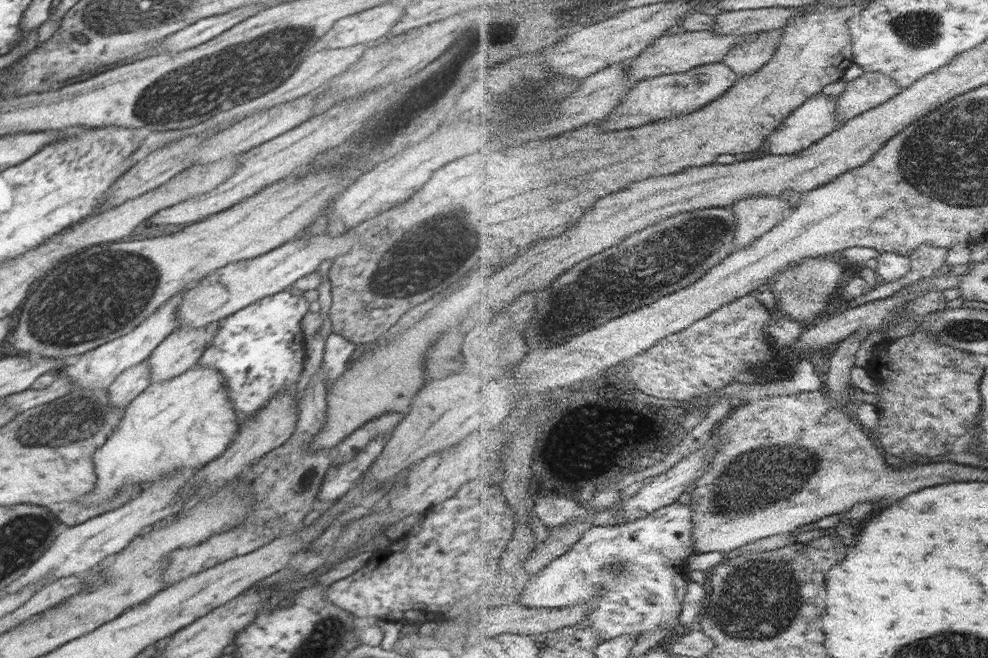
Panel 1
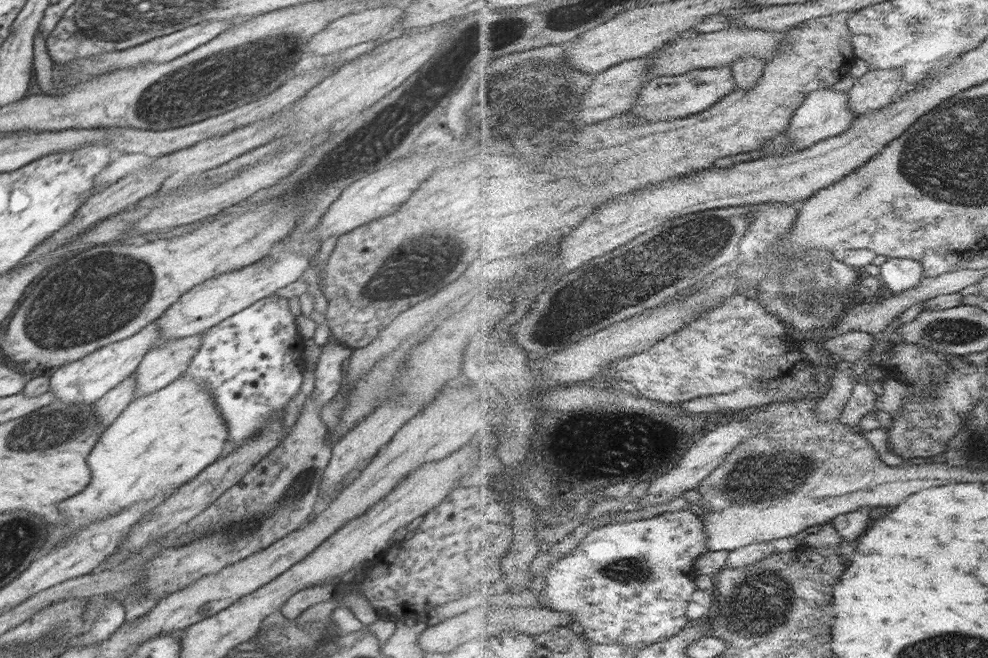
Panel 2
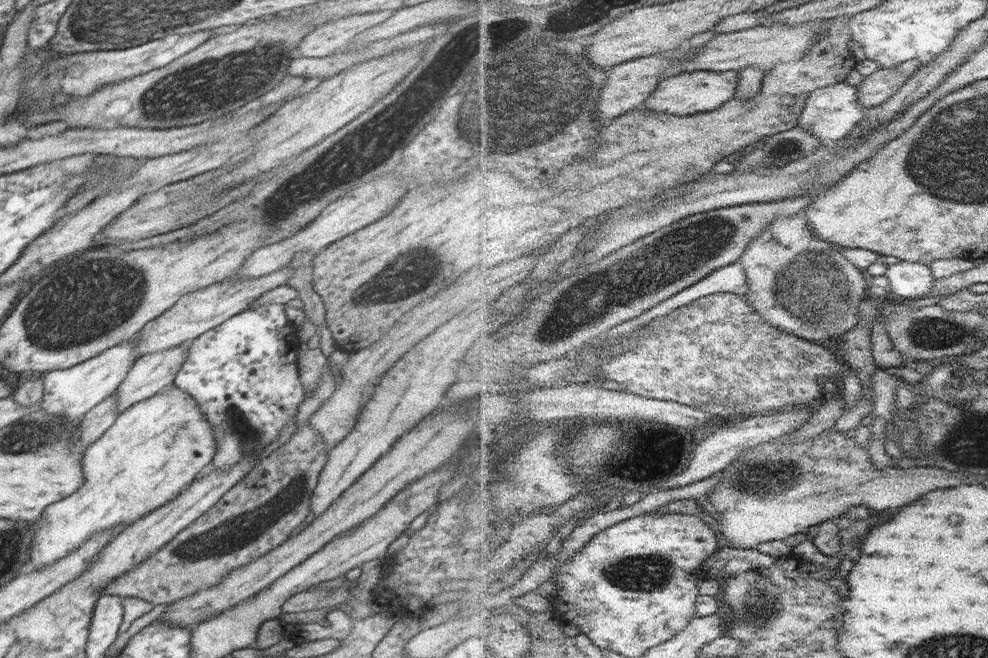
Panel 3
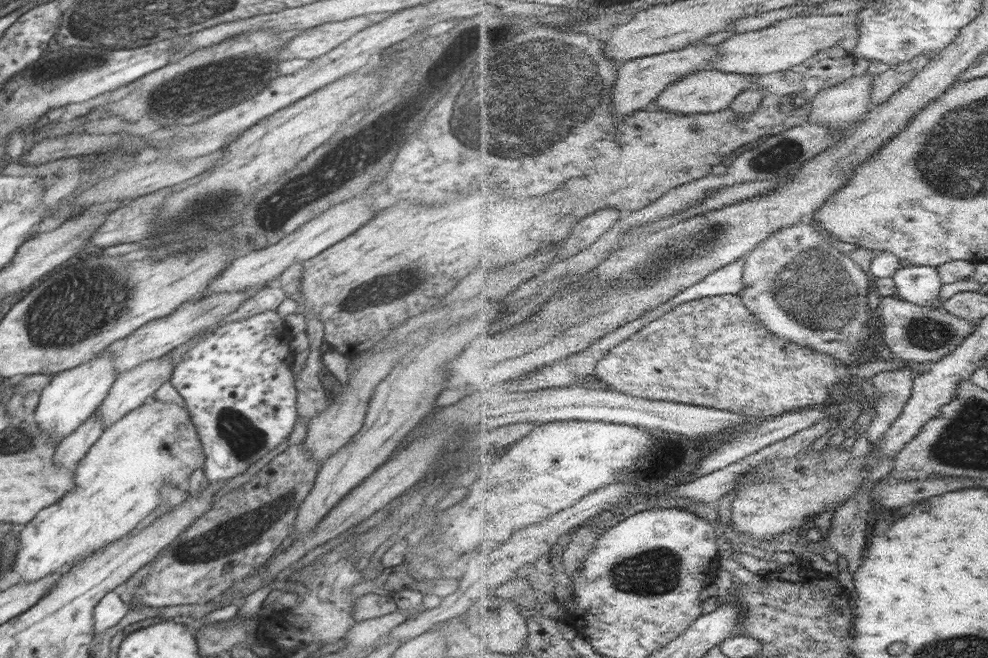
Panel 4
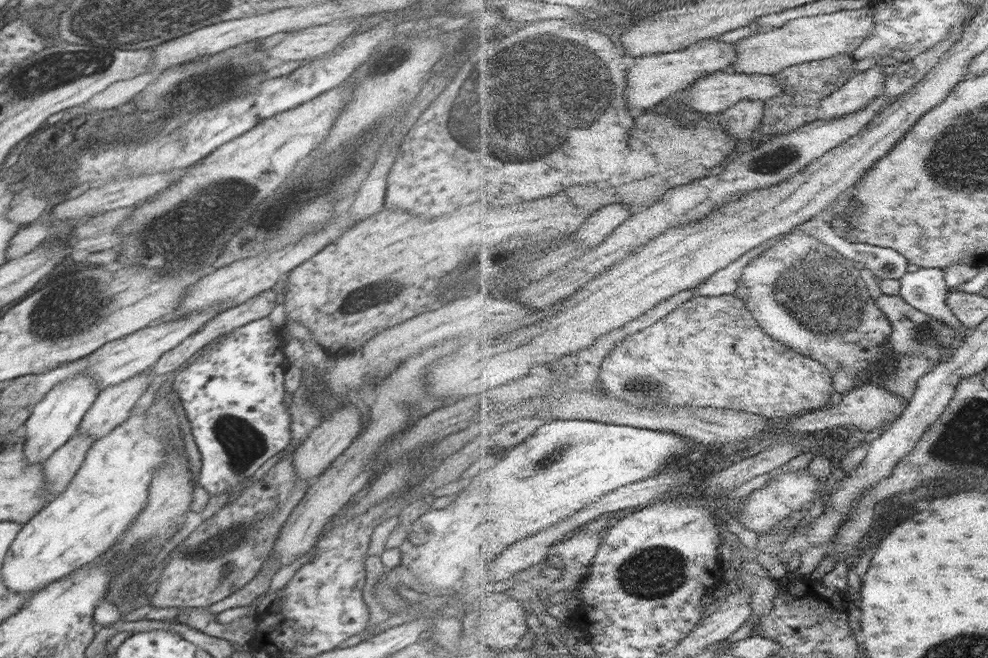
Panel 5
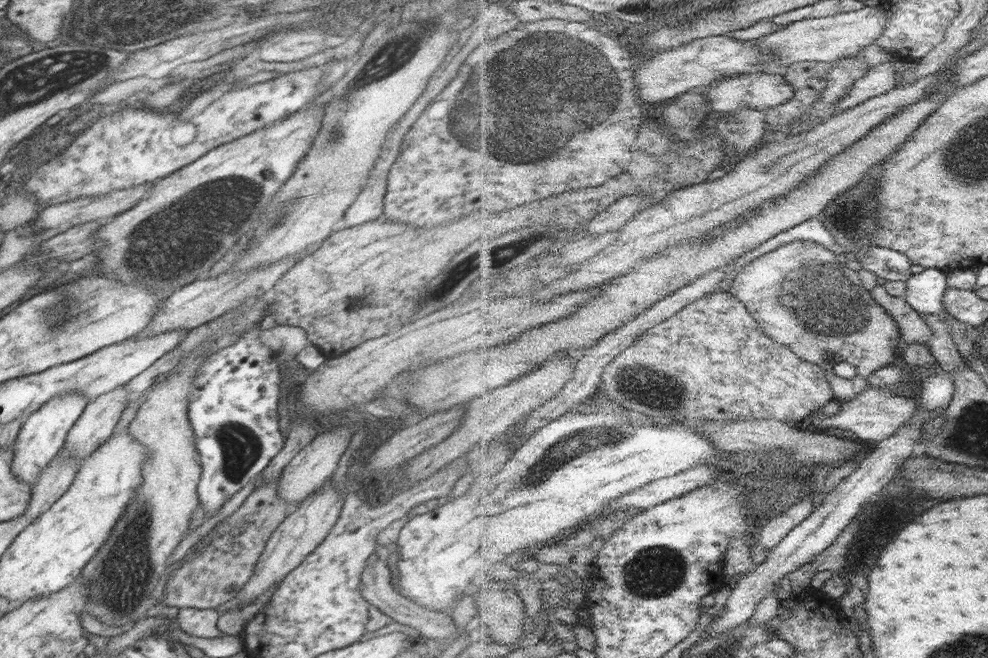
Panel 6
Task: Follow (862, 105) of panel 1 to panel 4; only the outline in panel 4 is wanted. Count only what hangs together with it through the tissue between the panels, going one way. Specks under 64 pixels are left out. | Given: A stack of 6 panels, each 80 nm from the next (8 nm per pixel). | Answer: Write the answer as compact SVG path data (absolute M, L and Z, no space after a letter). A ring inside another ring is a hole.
M918 56L907 62L892 66L886 72L876 76L874 83L874 105L882 105L888 102L894 94L902 91L910 82L914 81L928 64L930 58Z

